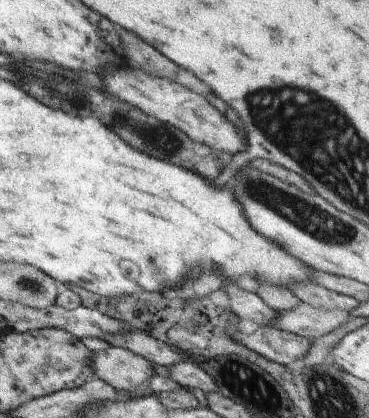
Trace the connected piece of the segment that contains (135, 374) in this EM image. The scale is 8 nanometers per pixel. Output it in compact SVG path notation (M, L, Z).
M111 346L104 351L92 351L93 377L97 376L105 383L112 385L116 390L133 391L146 386L148 380L154 375L153 364L144 357L129 351L128 349Z

